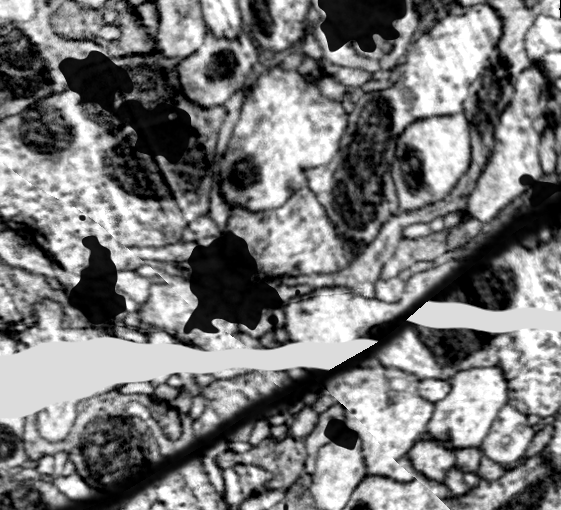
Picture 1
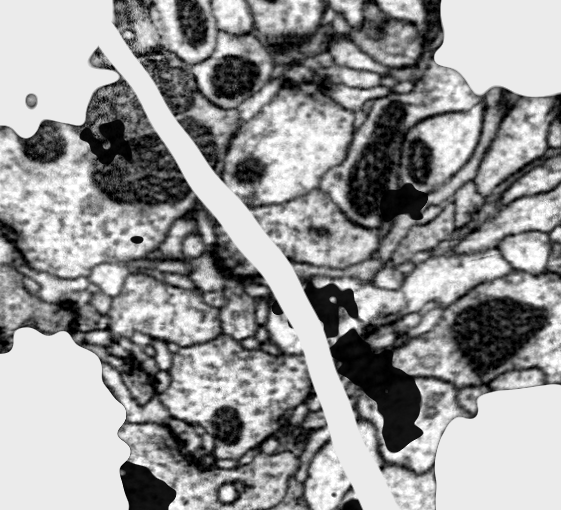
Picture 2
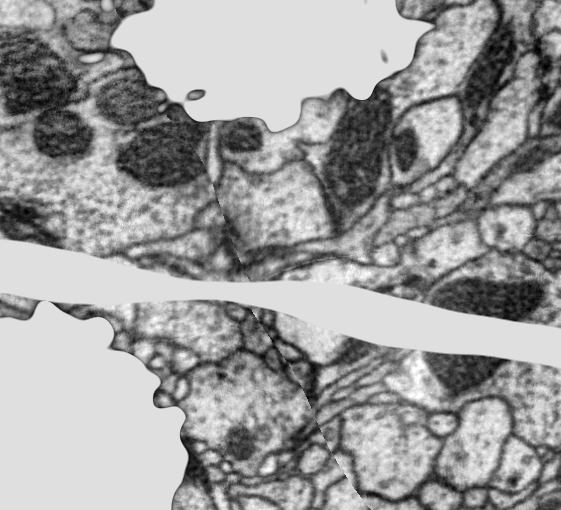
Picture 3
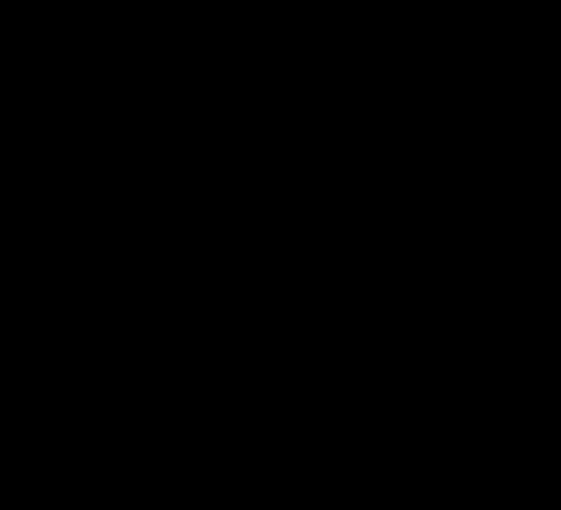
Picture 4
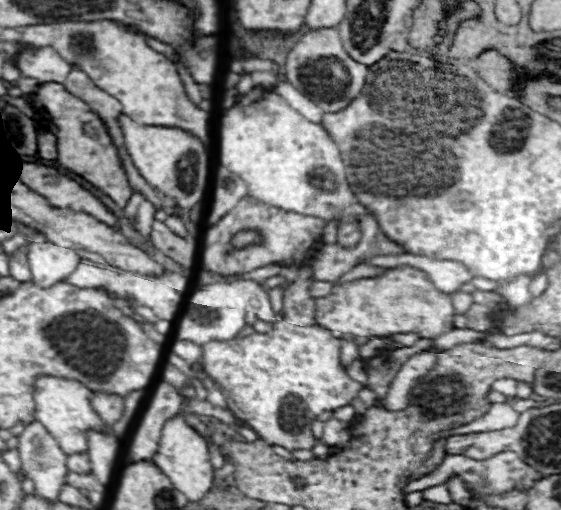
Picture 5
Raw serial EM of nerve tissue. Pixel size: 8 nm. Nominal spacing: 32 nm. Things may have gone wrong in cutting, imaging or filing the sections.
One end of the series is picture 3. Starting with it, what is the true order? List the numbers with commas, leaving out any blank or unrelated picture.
3, 1, 2, 5

